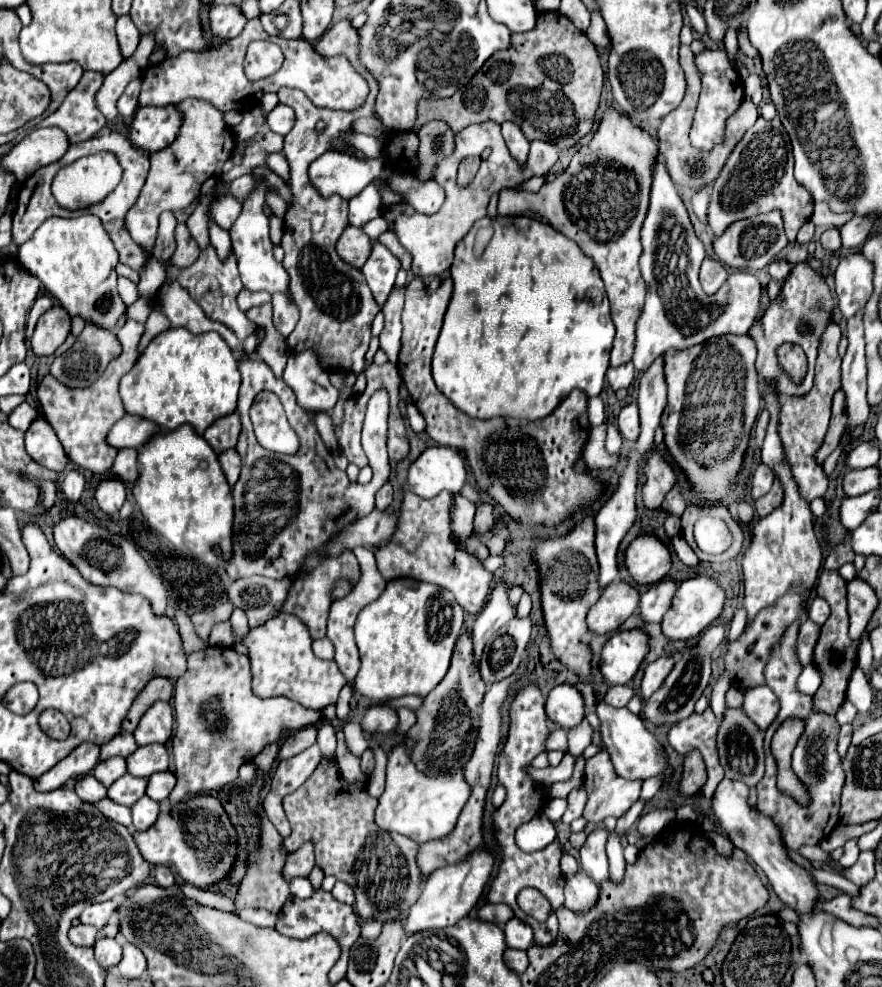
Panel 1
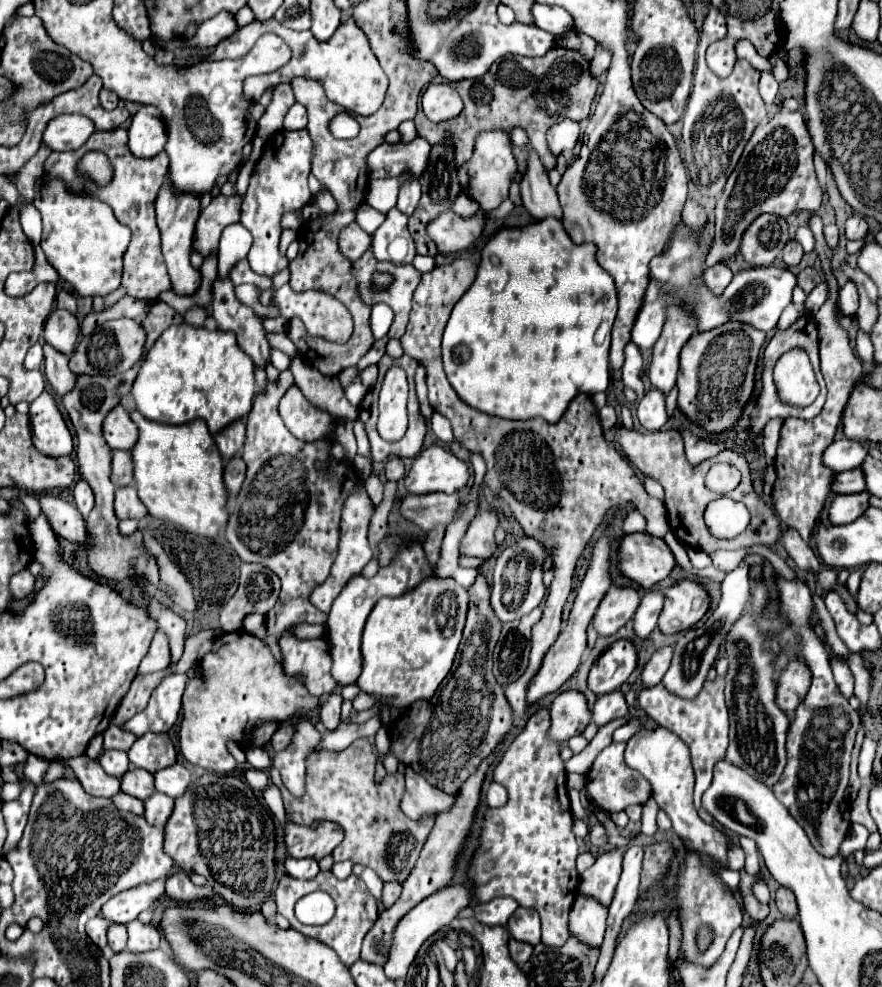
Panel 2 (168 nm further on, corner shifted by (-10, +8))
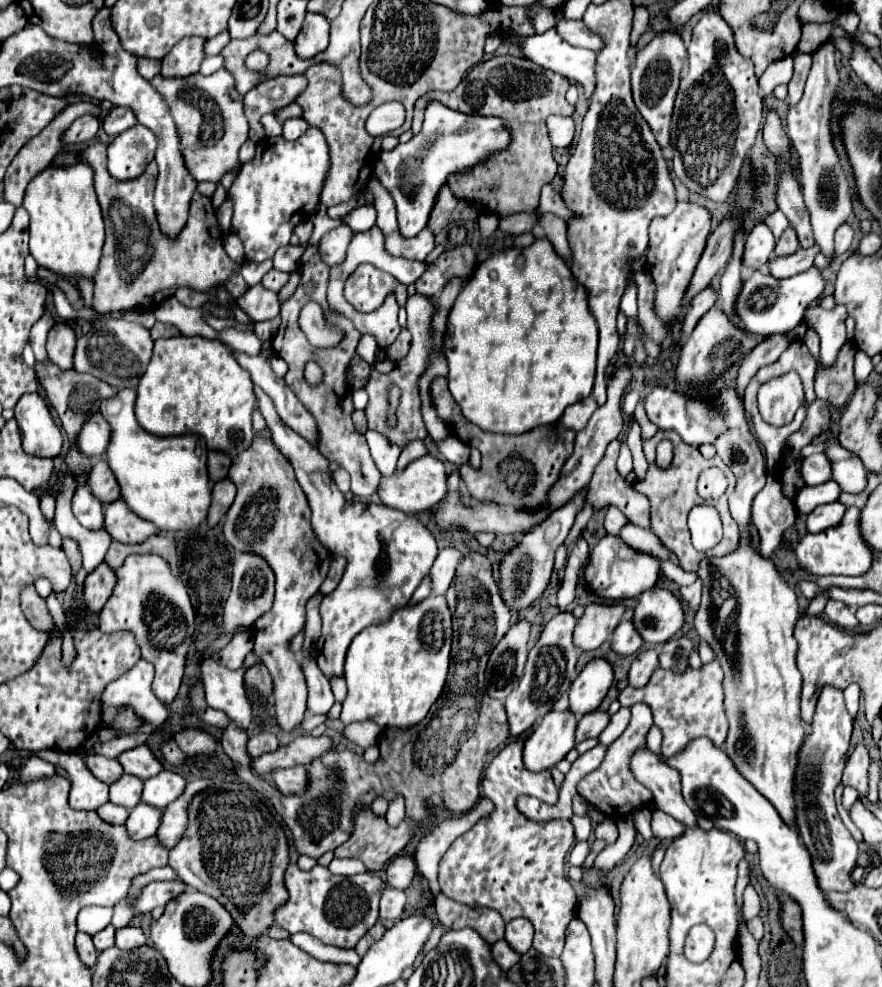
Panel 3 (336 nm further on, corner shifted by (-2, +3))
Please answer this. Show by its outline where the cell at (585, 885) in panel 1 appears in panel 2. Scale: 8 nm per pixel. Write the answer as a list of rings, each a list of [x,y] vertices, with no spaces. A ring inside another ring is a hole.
[[[578,894],[570,918],[568,918],[568,930],[572,938],[580,938],[582,944],[598,948],[604,938],[606,930],[606,908],[596,902],[594,898],[586,898],[584,894]]]

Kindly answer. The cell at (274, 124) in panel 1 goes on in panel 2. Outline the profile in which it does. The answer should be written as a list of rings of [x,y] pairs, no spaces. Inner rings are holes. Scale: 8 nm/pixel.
[[[296,102],[296,104],[288,110],[288,114],[286,114],[284,128],[286,128],[286,130],[302,130],[302,128],[306,128],[306,122],[308,122],[308,118],[306,118],[306,108]]]

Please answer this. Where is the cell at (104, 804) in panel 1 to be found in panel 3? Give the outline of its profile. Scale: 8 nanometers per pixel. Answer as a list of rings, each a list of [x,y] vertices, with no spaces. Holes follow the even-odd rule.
[[[104,803],[102,807],[98,807],[98,815],[104,819],[104,821],[110,821],[110,823],[118,823],[118,825],[124,825],[130,811],[126,807],[120,807],[120,805],[114,805],[114,803]]]

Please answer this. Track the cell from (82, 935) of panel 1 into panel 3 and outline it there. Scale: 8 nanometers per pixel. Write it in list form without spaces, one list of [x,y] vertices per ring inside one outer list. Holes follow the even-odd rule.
[[[78,933],[78,935],[76,935],[76,949],[78,949],[80,959],[82,959],[88,967],[94,967],[96,959],[98,959],[98,951],[94,949],[92,937],[90,937],[88,933]]]

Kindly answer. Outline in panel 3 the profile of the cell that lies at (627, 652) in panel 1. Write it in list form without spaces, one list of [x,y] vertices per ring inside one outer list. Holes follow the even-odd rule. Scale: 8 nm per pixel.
[[[596,657],[588,661],[582,673],[570,685],[570,691],[568,691],[570,711],[584,715],[598,709],[612,681],[614,681],[614,669],[606,659]]]

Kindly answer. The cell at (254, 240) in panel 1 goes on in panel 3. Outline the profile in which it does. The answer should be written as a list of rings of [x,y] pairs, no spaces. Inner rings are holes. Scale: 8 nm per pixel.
[[[310,127],[310,129],[308,129],[300,139],[296,139],[296,141],[286,141],[284,137],[266,137],[266,139],[262,139],[262,141],[258,143],[258,147],[256,147],[256,157],[254,157],[250,163],[244,163],[244,165],[242,165],[238,177],[234,179],[234,183],[232,183],[232,187],[230,187],[230,191],[228,191],[228,193],[232,195],[232,199],[234,199],[232,231],[242,239],[242,243],[244,243],[244,255],[246,255],[248,261],[252,261],[252,263],[262,263],[264,259],[270,259],[270,257],[276,253],[278,247],[288,245],[292,229],[294,229],[302,219],[308,219],[308,217],[314,213],[314,209],[316,209],[316,205],[318,205],[318,201],[320,201],[320,199],[318,199],[318,191],[322,189],[322,179],[326,177],[326,171],[328,171],[328,147],[326,147],[324,135],[322,135],[318,129],[312,129],[312,127]]]

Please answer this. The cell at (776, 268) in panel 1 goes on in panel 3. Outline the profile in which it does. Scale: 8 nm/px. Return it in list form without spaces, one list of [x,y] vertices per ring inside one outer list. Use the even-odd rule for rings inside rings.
[[[790,229],[790,231],[784,231],[784,235],[778,239],[776,249],[774,249],[774,255],[776,255],[776,257],[788,257],[788,255],[792,255],[796,249],[798,249],[798,239],[796,239],[796,235],[794,235],[794,229]]]

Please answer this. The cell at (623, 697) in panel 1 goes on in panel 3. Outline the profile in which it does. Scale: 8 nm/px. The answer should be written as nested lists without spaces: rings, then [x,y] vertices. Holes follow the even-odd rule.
[[[592,711],[592,713],[586,713],[580,723],[578,723],[578,729],[576,729],[576,743],[584,741],[584,739],[590,739],[590,737],[598,737],[606,725],[610,723],[610,715],[606,711]]]

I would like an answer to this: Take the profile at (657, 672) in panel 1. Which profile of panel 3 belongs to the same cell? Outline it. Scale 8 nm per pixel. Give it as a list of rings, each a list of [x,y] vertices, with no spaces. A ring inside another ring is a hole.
[[[656,649],[642,651],[642,653],[634,659],[634,663],[632,663],[632,667],[630,667],[630,673],[628,673],[630,685],[632,685],[632,687],[644,687],[644,685],[650,681],[652,673],[656,671],[656,667],[658,667],[658,651],[656,651]]]

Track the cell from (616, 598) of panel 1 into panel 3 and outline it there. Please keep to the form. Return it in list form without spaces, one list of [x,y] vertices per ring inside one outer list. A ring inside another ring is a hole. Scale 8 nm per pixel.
[[[592,603],[586,607],[582,619],[576,623],[574,629],[574,643],[582,651],[592,651],[598,649],[618,627],[622,621],[626,607],[622,603],[614,605],[602,605],[602,603]]]

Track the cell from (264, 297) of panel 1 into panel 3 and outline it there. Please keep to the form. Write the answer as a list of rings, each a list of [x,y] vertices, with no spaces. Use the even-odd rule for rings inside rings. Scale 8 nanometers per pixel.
[[[94,143],[78,153],[58,151],[52,165],[70,167],[76,163],[86,163],[94,171],[94,189],[98,203],[104,213],[106,243],[102,249],[102,261],[98,275],[94,277],[94,301],[92,307],[100,313],[114,313],[126,309],[156,309],[172,291],[178,287],[192,287],[196,291],[210,291],[222,283],[228,283],[240,273],[242,265],[232,261],[222,245],[222,231],[216,219],[216,209],[212,207],[212,197],[200,195],[196,191],[190,217],[182,233],[174,243],[170,243],[158,229],[154,215],[154,183],[156,183],[156,163],[152,161],[138,179],[118,181],[108,173],[106,143]]]

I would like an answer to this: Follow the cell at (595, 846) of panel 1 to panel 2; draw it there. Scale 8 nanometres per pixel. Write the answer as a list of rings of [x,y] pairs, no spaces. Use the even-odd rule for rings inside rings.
[[[614,848],[608,854],[596,858],[596,862],[580,874],[578,890],[588,894],[588,898],[596,898],[602,906],[610,906],[614,898],[614,890],[622,872],[622,848]]]

